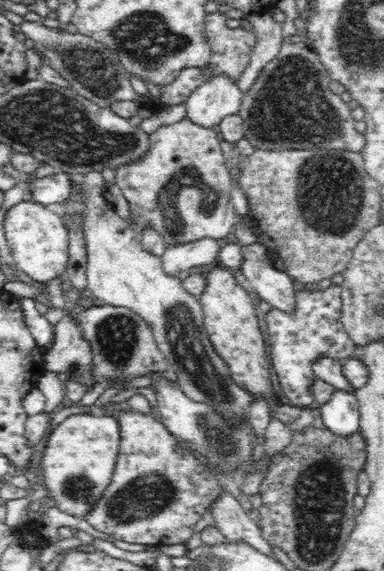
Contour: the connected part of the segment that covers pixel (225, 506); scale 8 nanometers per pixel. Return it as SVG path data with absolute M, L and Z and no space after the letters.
M224 489L212 507L211 514L216 527L228 538L246 539L252 547L259 549L262 553L273 551L271 544L264 539L256 517L244 512L240 503Z

